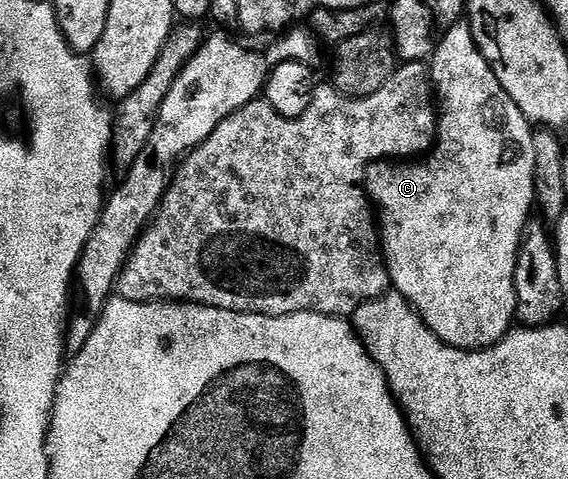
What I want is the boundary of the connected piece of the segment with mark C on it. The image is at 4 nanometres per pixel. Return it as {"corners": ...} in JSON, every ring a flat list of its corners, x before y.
{"corners":[[460,20,454,26,446,27,447,34,438,39,434,54,429,59,431,81,437,95,437,113,439,116,439,132,433,149,422,160,384,160,373,162,367,167,367,197,371,199,377,211,377,225,381,231,383,257,387,260,387,271,391,274,391,285,405,300,409,302,421,320,445,344,458,350,483,350,487,346,497,344,512,329,516,321,517,292,515,291,515,269,519,246,523,243,523,233,532,221,533,207,536,205,534,188,534,150,533,126,527,121,521,108,509,100,505,88,497,80,493,68,481,56,477,44,473,40,473,32,466,21]]}

